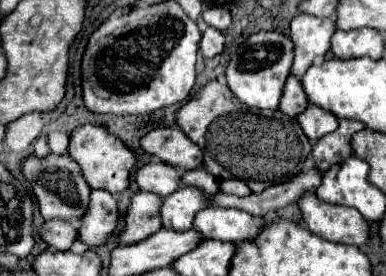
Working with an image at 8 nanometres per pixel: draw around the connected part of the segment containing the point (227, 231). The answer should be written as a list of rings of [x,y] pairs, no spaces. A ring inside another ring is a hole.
[[[206,207],[196,213],[192,229],[198,231],[204,239],[240,243],[244,239],[252,239],[262,225],[264,219],[252,217],[238,209]]]

